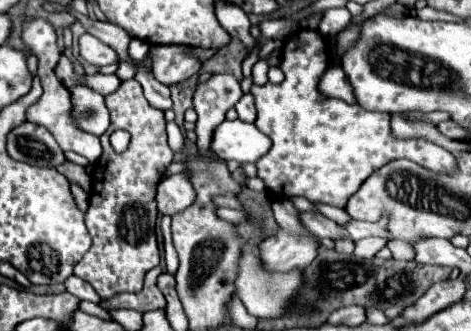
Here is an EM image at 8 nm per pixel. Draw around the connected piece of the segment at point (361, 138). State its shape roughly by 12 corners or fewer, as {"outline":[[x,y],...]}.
{"outline":[[325,38],[285,40],[277,86],[251,88],[273,148],[255,162],[269,204],[345,208],[395,159],[455,172],[389,114],[321,96]]}

